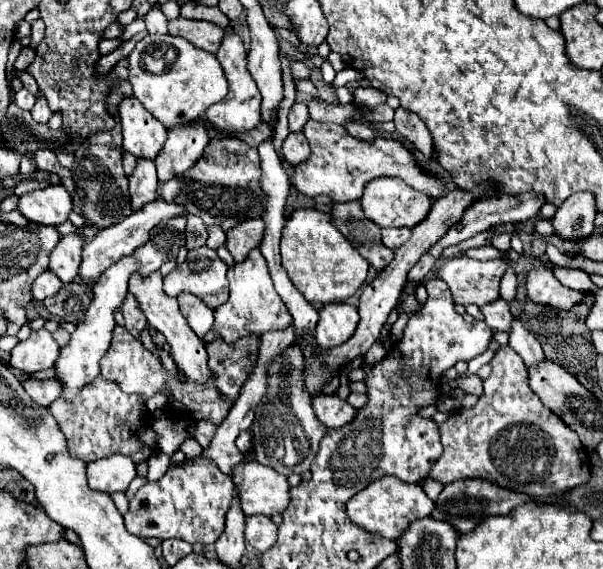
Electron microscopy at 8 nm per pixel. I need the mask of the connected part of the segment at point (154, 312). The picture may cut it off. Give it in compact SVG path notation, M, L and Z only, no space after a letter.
M133 273L129 279L129 291L135 295L141 311L145 313L149 327L161 331L167 337L167 343L171 345L171 355L175 359L175 365L179 367L179 371L185 377L191 377L195 381L209 381L211 379L211 371L207 369L207 351L205 351L205 343L187 327L185 317L181 315L179 307L177 307L177 299L169 297L163 291L163 277L161 273L151 273L147 277L141 277L139 273Z

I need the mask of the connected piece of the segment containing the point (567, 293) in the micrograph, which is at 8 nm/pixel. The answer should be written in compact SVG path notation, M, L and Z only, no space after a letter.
M543 265L533 267L527 273L527 295L535 303L565 309L565 311L569 311L569 307L577 305L585 297L585 293L577 293L573 289L563 287L555 279L555 275Z

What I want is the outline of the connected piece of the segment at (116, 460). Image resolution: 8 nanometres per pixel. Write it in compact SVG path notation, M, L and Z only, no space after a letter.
M111 455L87 463L87 481L91 489L103 493L125 491L135 477L135 463L123 455Z

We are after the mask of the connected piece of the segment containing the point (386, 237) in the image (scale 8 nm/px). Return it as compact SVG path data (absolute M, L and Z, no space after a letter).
M381 229L381 235L383 235L383 245L395 251L407 241L407 237L411 235L411 229Z

